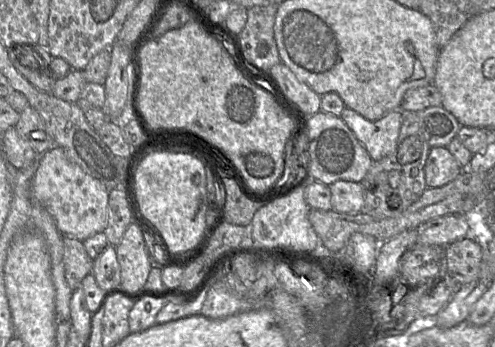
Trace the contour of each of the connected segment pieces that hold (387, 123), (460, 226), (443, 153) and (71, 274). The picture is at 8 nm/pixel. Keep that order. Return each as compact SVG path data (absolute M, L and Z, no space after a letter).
M345 107L340 115L354 132L373 161L390 155L397 143L403 114L400 109L388 112L381 119L370 121L356 111Z
M449 214L434 218L417 228L417 244L448 246L467 236L469 224L465 214Z
M431 147L425 164L425 180L428 188L447 185L463 171L447 147Z
M63 236L63 264L66 282L74 291L93 267L93 260L87 254L83 241Z

